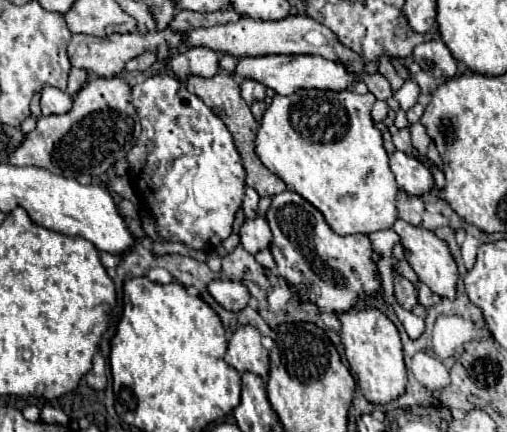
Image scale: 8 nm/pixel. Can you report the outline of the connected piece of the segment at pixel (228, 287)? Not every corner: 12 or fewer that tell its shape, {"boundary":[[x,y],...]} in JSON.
{"boundary":[[211,281],[207,291],[227,311],[247,307],[241,281]]}

